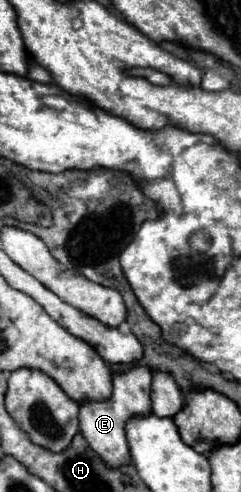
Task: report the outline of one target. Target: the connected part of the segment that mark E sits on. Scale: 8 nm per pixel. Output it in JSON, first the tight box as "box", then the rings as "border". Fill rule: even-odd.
{"box":[80,366,152,468],"border":[[[134,366],[130,372],[116,374],[112,384],[114,384],[114,392],[112,392],[110,400],[86,402],[80,406],[80,432],[84,434],[90,448],[104,460],[104,464],[108,468],[122,468],[122,464],[130,464],[126,422],[136,414],[148,416],[152,412],[152,408],[150,408],[152,374],[150,374],[150,370],[146,370],[142,366]]]}

